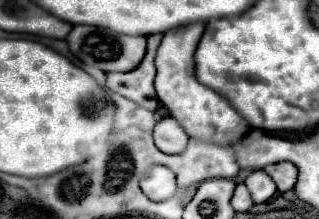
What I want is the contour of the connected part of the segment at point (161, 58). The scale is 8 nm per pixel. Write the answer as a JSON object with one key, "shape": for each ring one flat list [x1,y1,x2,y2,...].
{"shape":[[188,24,184,28,168,30,162,38,162,44,156,54,156,96,166,106,170,116,180,122,184,132,194,140,212,140,212,144,238,144,248,136,252,130,250,124,232,108,232,104,220,96,218,92,212,92,212,88,200,84,196,80,196,62,194,52,204,34,204,24]]}

